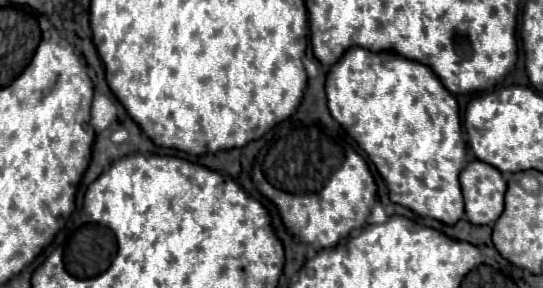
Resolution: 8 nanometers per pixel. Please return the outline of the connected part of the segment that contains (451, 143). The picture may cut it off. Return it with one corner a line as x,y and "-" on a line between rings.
353,47
329,69
325,91
331,115
375,163
389,187
393,203
405,205
419,215
433,217
449,225
455,225
463,217
465,205
459,187
459,173
467,165
467,143
461,131
459,105
431,67
393,51
373,53
363,47

